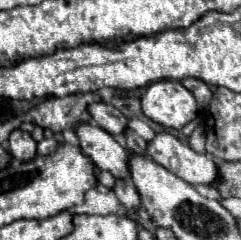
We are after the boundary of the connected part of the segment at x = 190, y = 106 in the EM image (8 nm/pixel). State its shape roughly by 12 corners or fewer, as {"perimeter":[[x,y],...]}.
{"perimeter":[[176,80],[142,96],[142,112],[180,130],[196,118],[196,98]]}

